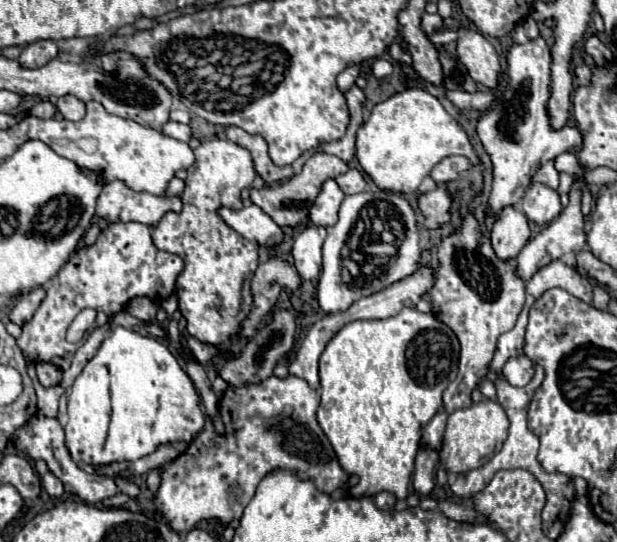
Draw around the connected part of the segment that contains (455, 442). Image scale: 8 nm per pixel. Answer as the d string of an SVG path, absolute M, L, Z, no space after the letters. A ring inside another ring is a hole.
M483 399L479 403L473 403L471 407L459 409L453 415L449 415L439 459L441 459L441 463L445 461L445 469L449 473L465 473L469 469L477 469L477 467L485 465L485 461L489 461L489 457L493 457L501 450L508 437L508 429L507 413L497 401ZM443 453L445 453L445 459L443 459Z

